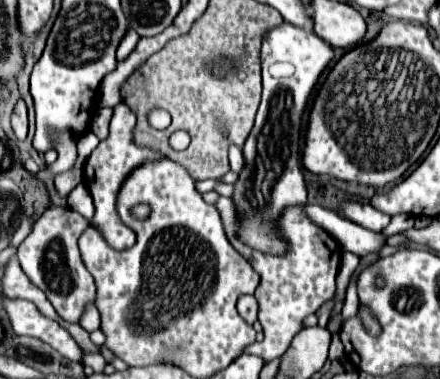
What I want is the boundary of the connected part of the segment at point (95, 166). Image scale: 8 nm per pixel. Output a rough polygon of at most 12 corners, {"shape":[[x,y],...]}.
{"shape":[[113,109],[109,137],[83,167],[91,225],[117,251],[135,245],[117,195],[143,163],[163,159],[133,139],[135,111]]}

